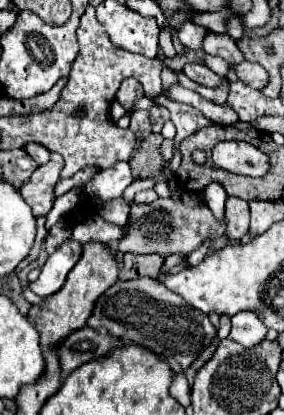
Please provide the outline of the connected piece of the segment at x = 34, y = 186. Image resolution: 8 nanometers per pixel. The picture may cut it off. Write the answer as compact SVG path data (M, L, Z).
M51 154L49 162L45 166L39 166L31 178L21 184L19 192L23 200L31 206L33 216L47 216L53 202L55 202L55 184L59 180L59 174L64 168L64 160L61 154Z

